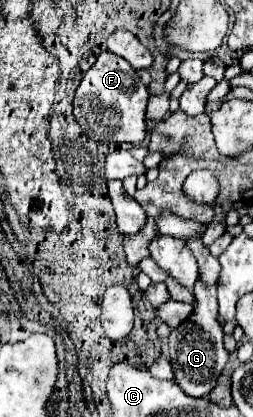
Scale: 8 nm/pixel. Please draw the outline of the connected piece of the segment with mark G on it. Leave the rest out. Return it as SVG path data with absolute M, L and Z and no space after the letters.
M194 237L194 239L188 239L186 241L190 251L194 253L198 265L200 265L200 283L194 285L194 295L196 295L196 301L194 301L194 313L188 321L184 321L180 327L172 329L170 333L170 339L168 339L168 353L170 353L170 361L172 361L172 367L174 367L174 373L176 373L176 383L184 389L186 395L190 397L204 397L208 395L216 383L218 383L218 377L228 361L228 351L224 349L224 343L222 343L222 327L220 323L216 321L216 315L218 315L218 303L216 303L216 289L214 289L214 281L218 279L218 273L220 273L220 263L216 257L210 255L208 247L202 245L200 237Z

